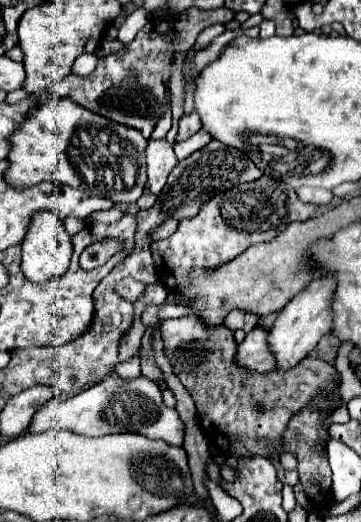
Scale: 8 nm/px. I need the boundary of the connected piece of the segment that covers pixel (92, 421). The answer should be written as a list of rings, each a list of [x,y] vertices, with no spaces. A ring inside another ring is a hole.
[[[108,376],[94,384],[92,388],[68,399],[59,395],[48,400],[32,418],[28,432],[38,434],[48,428],[74,432],[82,436],[106,436],[116,432],[138,432],[148,438],[160,438],[170,446],[182,446],[184,442],[184,424],[178,418],[174,408],[168,408],[162,402],[162,392],[154,380],[140,376],[134,380]]]

